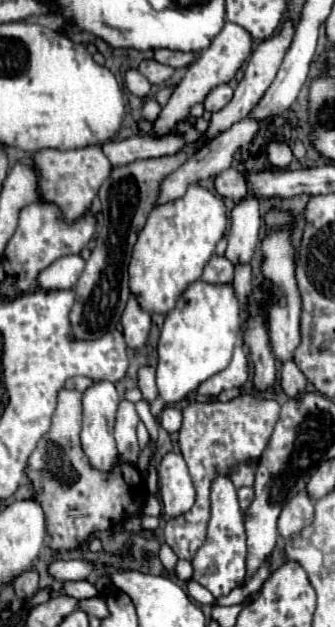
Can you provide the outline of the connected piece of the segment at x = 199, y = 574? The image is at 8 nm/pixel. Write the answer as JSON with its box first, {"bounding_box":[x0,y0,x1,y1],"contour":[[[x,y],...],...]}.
{"bounding_box":[192,477,246,599],"contour":[[[218,477],[212,483],[210,501],[212,501],[212,513],[208,523],[208,535],[204,545],[198,549],[198,553],[192,559],[192,567],[194,567],[192,579],[198,581],[202,587],[206,587],[218,599],[222,595],[228,595],[234,587],[242,585],[246,579],[246,569],[244,569],[246,533],[244,533],[244,517],[238,505],[236,487],[228,477]]]}

